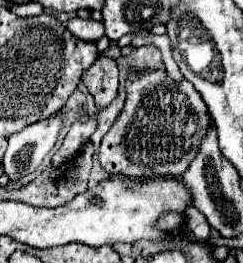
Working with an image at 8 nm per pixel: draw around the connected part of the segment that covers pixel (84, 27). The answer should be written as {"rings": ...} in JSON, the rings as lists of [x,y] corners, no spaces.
{"rings":[[[71,19],[67,23],[67,29],[79,37],[79,39],[85,39],[85,41],[97,41],[99,37],[105,35],[105,27],[99,23],[99,21],[93,21],[93,19]]]}

